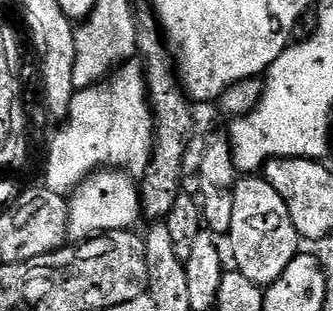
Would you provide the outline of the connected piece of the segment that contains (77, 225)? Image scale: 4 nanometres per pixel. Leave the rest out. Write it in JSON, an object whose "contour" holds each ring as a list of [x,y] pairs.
{"contour":[[[98,171],[91,179],[86,179],[69,199],[69,238],[85,241],[111,231],[133,228],[134,222],[142,215],[140,187],[130,175],[122,171]]]}

